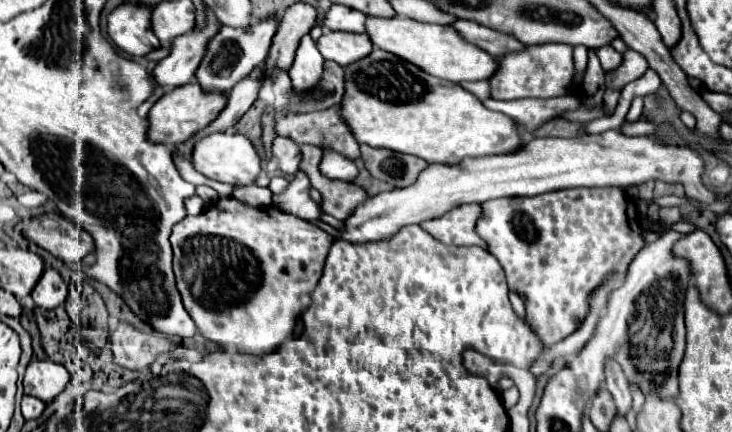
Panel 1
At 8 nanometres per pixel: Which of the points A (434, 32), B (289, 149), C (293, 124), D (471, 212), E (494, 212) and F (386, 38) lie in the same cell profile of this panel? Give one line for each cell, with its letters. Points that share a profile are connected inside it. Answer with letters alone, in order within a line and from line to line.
A F
B
C
D
E

